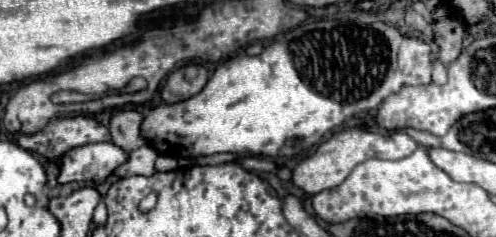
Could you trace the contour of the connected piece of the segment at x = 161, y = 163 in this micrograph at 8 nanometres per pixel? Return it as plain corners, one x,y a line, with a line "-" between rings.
159,155
155,162
155,169
159,172
167,172
177,169
178,162
175,157

